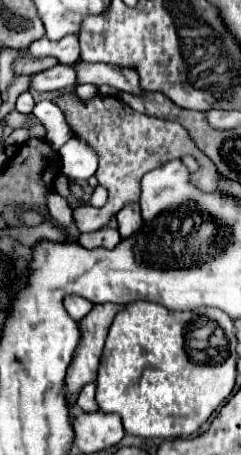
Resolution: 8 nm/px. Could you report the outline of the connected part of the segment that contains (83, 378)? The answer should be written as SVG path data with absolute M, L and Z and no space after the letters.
M96 304L94 310L90 310L90 314L80 322L82 340L68 368L64 386L66 394L80 392L88 382L96 380L96 370L108 334L108 326L112 324L112 318L116 316L118 310L122 310L122 306L118 304Z

